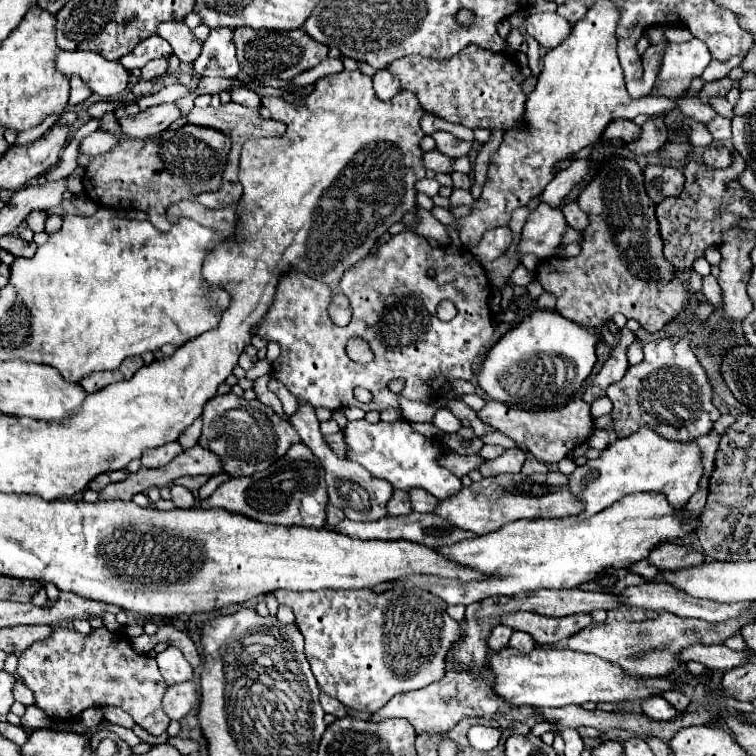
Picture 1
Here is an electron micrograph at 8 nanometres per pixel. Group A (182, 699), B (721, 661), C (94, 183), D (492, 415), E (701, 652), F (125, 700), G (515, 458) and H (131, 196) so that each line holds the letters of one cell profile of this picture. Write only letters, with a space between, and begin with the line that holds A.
A
B E
C H
D
F
G

